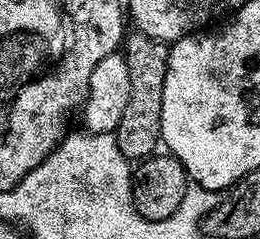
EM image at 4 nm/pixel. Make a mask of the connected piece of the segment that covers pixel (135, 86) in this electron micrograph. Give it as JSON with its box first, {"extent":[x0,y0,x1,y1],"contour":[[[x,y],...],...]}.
{"extent":[113,32,168,160],"contour":[[[138,32],[128,33],[122,43],[121,53],[128,64],[128,104],[125,105],[119,126],[114,130],[113,146],[127,158],[142,160],[152,157],[160,145],[161,100],[165,92],[168,49],[168,43]]]}

